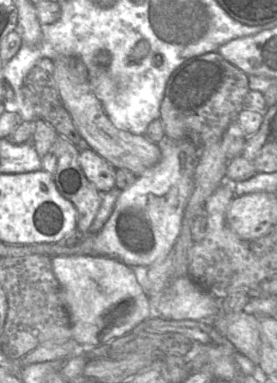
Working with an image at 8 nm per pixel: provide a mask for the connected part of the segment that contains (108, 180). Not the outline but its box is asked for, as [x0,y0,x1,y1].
[78,147,116,194]

